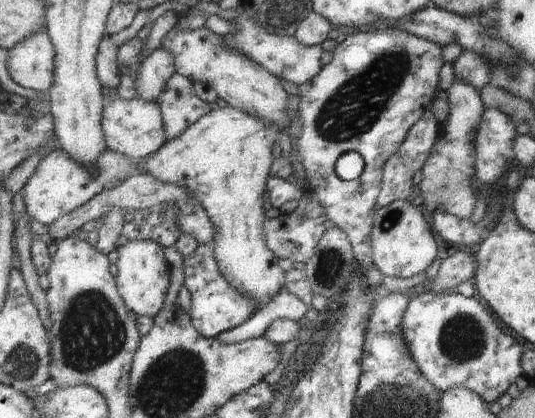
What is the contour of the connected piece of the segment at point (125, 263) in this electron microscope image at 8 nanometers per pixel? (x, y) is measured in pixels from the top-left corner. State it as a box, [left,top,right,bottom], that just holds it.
[117,239,172,318]

